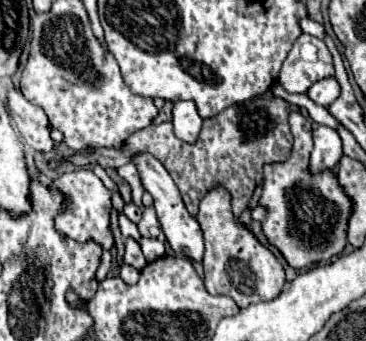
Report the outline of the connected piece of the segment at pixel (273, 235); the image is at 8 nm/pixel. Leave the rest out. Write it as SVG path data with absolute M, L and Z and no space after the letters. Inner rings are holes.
M290 110L290 128L294 134L294 144L292 144L292 154L286 162L280 164L266 164L264 166L264 190L260 196L260 204L268 206L268 216L264 220L264 234L268 236L270 244L274 244L286 262L294 268L310 268L312 264L324 264L332 256L340 254L346 246L346 222L350 216L350 200L344 194L344 190L338 186L336 174L332 172L322 172L322 174L310 174L308 172L308 160L312 152L312 124L306 116L302 116L298 110ZM302 192L314 192L322 196L324 200L334 204L336 212L336 222L332 224L330 230L314 230L310 236L302 234L298 224L292 220L292 198L298 198Z

